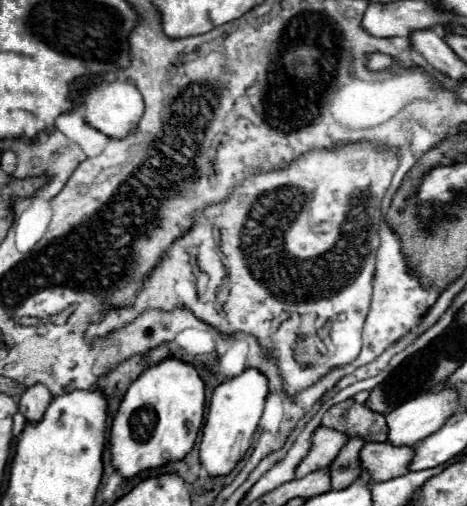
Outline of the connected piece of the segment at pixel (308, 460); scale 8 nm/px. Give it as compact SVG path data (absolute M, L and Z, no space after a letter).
M318 427L310 437L308 455L296 467L296 477L306 477L312 471L326 469L334 461L334 457L338 455L338 451L342 449L342 445L346 441L348 441L348 437L340 435L340 431L332 431L328 427Z

